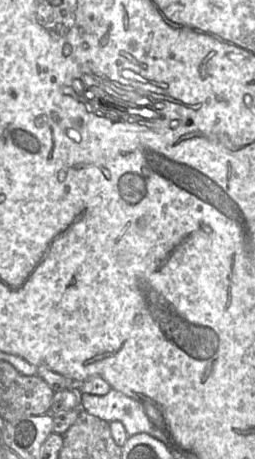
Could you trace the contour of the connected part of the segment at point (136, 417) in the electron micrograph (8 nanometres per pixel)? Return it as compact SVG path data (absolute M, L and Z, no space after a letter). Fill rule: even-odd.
M113 388L103 396L83 393L80 408L108 423L121 422L129 436L145 433L168 443L164 432L146 413L143 403Z

